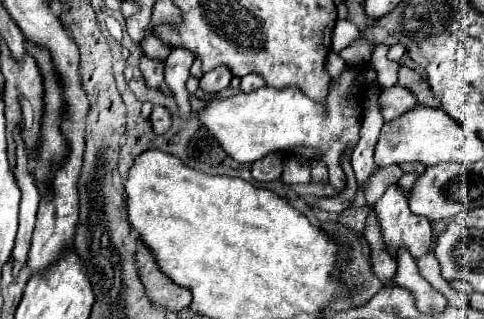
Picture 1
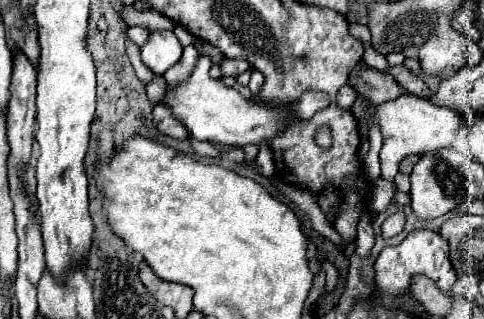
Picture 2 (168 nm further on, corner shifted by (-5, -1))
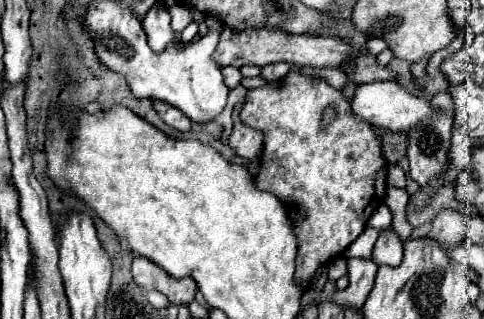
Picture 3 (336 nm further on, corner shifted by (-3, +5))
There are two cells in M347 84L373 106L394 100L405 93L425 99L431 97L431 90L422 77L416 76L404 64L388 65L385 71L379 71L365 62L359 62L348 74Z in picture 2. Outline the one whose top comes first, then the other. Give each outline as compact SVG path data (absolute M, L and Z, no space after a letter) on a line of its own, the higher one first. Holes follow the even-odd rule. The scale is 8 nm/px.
M359 62L354 66L348 74L347 84L373 106L405 94L390 74L367 66L365 62Z
M404 64L398 66L387 66L385 72L392 76L398 87L403 89L405 93L419 96L420 98L429 99L431 97L431 90L420 76L416 76L414 72L406 68Z

